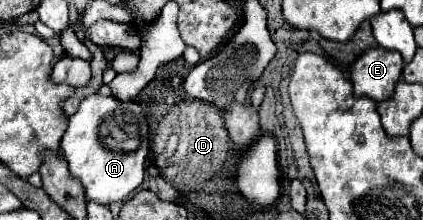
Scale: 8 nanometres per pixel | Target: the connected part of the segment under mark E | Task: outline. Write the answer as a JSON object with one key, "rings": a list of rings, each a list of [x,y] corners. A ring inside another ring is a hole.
{"rings":[[[373,47],[367,49],[351,67],[351,83],[357,97],[369,97],[375,103],[391,97],[395,83],[401,79],[401,53]]]}

